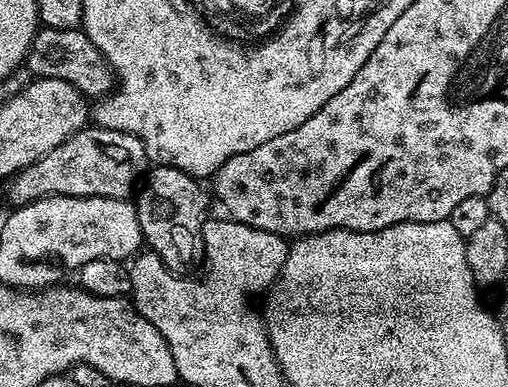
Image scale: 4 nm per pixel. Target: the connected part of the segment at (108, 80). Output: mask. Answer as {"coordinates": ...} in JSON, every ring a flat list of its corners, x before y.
{"coordinates":[[44,26,37,30,34,40,28,49,26,70,32,73,31,77,33,79,66,80,66,84,74,84,74,88,78,88,78,92,82,92,84,97,89,100,103,100,107,98,117,85,116,73,110,68,106,56,102,56,102,52,98,52,98,48,94,48,90,36,86,36,83,29,80,28,67,30,66,28]]}

